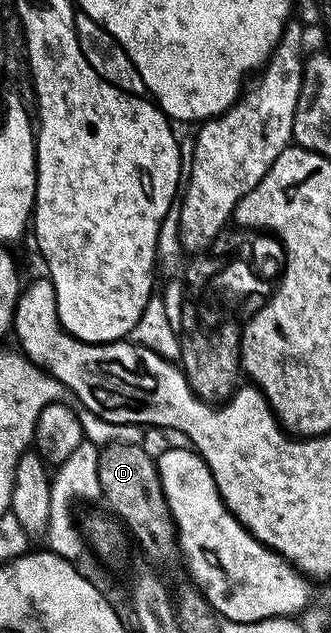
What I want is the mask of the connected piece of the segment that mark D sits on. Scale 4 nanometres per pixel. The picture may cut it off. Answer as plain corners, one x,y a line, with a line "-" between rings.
114,442
99,450
98,468
101,498
106,499
111,507
109,510
125,524
129,534
131,531
138,538
147,557
154,563
179,562
178,531
174,528
174,518
170,516
155,459
144,453
141,443

